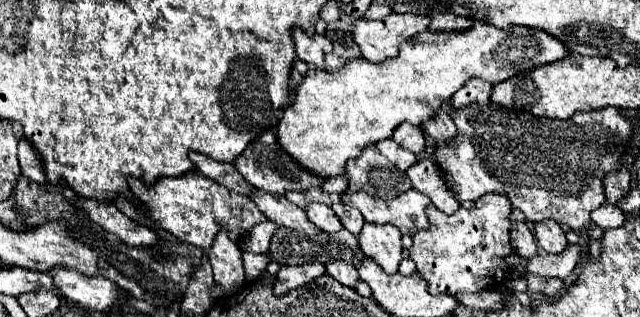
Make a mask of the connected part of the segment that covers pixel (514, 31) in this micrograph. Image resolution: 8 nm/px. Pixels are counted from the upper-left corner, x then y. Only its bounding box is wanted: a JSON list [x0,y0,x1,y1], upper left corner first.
[277,21,571,177]

